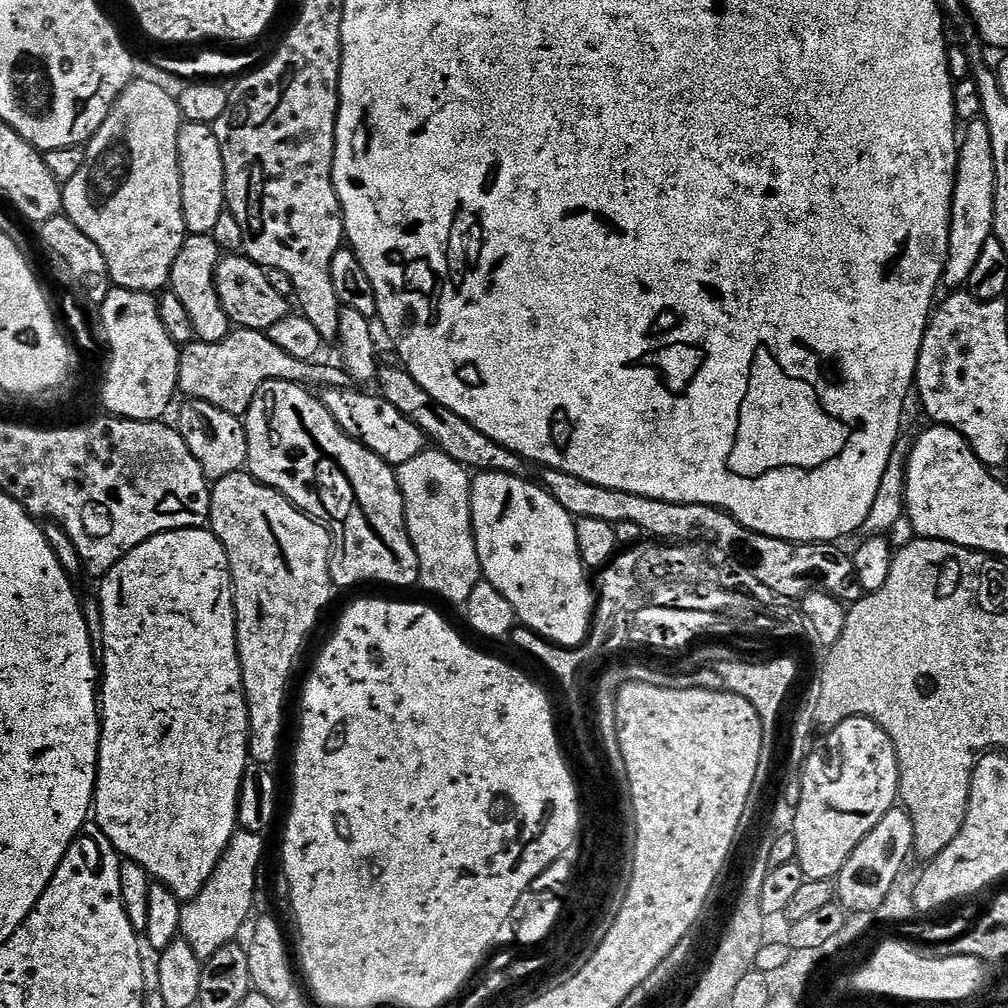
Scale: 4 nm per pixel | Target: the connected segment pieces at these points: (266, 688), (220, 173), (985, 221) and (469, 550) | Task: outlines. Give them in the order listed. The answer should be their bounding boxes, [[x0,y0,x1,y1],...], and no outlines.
[[210,470,334,766],[180,123,226,236],[943,119,996,290],[395,450,482,605]]

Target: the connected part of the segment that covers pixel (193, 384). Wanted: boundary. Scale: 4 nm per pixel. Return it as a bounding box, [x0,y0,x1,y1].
[179,328,353,417]

